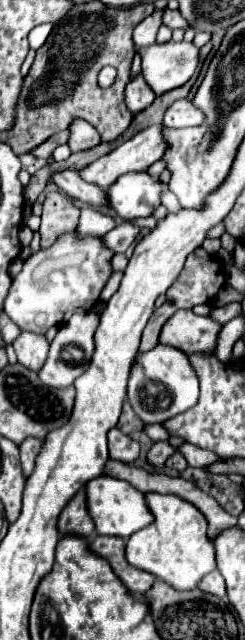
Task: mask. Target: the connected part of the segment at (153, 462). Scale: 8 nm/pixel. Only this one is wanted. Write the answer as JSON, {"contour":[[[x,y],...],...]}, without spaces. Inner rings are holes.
{"contour":[[[156,442],[148,454],[146,454],[146,462],[148,466],[152,466],[154,470],[162,470],[164,468],[164,462],[174,454],[176,450],[168,444],[168,442]]]}

